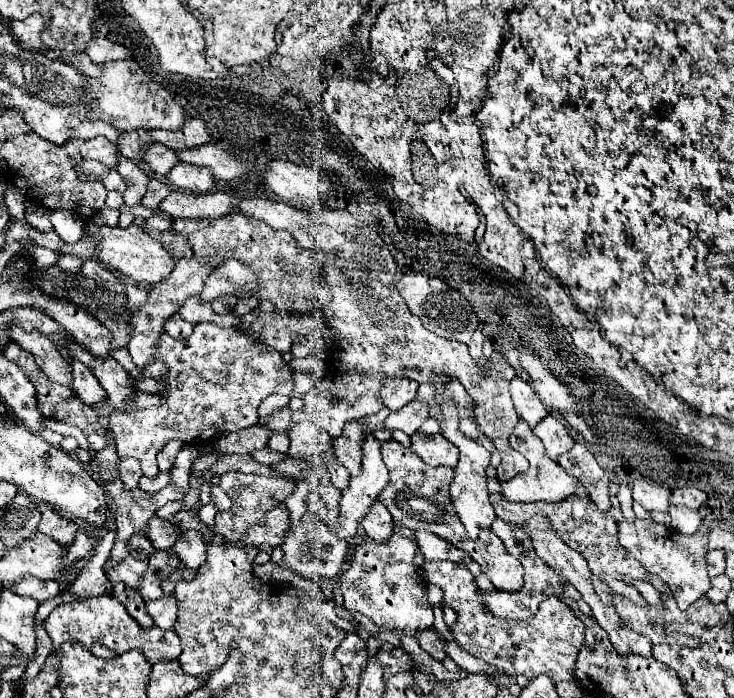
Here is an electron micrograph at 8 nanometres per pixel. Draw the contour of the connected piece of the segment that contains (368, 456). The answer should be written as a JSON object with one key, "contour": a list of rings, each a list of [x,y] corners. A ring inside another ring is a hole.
{"contour":[[[367,431],[365,437],[367,437],[367,439],[365,439],[365,443],[363,443],[363,465],[361,465],[363,471],[361,471],[359,477],[353,477],[353,479],[349,481],[349,485],[347,485],[347,489],[343,491],[341,501],[339,501],[339,507],[341,507],[341,511],[339,511],[339,521],[337,521],[337,525],[333,527],[333,531],[335,531],[335,535],[337,535],[339,539],[351,539],[351,537],[355,537],[361,519],[367,515],[369,507],[373,505],[371,501],[375,501],[377,495],[379,495],[379,493],[385,489],[385,485],[389,483],[387,467],[385,467],[385,463],[383,463],[383,459],[381,459],[381,453],[379,453],[381,443],[373,437],[371,431]]]}

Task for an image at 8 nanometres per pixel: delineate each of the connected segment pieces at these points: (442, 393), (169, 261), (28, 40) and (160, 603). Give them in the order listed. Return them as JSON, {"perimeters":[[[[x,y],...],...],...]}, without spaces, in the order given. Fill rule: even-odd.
{"perimeters":[[[[431,381],[431,383],[435,387],[435,397],[437,397],[437,405],[439,405],[443,437],[447,437],[447,441],[451,441],[459,449],[459,463],[455,467],[455,477],[453,477],[453,483],[451,483],[451,499],[453,499],[455,511],[457,511],[467,535],[471,539],[475,539],[479,535],[479,531],[483,527],[491,527],[491,523],[495,519],[495,511],[491,507],[489,491],[487,491],[487,475],[485,475],[485,469],[489,467],[491,455],[481,443],[477,443],[471,437],[465,437],[459,431],[459,409],[455,409],[455,401],[451,401],[451,393],[447,393],[447,389],[443,389],[439,381]]],[[[135,223],[129,225],[127,229],[119,229],[119,227],[101,227],[99,229],[101,235],[101,243],[97,249],[97,257],[99,261],[103,261],[109,269],[115,269],[139,283],[145,285],[155,285],[159,281],[163,281],[163,277],[167,277],[167,273],[171,273],[171,269],[177,265],[177,257],[173,253],[169,253],[159,239],[149,237],[141,227],[137,227]]],[[[33,13],[23,21],[11,23],[11,31],[13,31],[15,41],[19,45],[23,45],[23,49],[29,49],[29,51],[41,51],[43,49],[43,41],[41,41],[43,27],[45,27],[45,21],[39,13]]],[[[163,597],[157,601],[147,601],[147,613],[153,617],[153,625],[159,629],[173,629],[177,621],[177,601],[175,597]]]]}

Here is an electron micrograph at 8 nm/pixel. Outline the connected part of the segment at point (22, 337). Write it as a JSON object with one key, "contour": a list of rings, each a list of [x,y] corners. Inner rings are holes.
{"contour":[[[11,325],[9,331],[17,345],[21,345],[23,349],[35,355],[37,365],[51,381],[67,387],[71,385],[71,369],[67,361],[61,357],[61,353],[57,351],[55,343],[45,333],[39,333],[39,331],[27,333],[25,329],[19,329],[19,325]]]}

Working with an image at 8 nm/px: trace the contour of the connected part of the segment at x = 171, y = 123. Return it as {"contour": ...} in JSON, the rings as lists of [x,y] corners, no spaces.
{"contour":[[[133,59],[107,63],[99,79],[87,79],[87,93],[91,93],[97,101],[91,117],[109,121],[113,127],[121,131],[137,131],[137,129],[175,131],[185,123],[183,107],[177,105],[173,96],[159,83],[151,81]]]}

